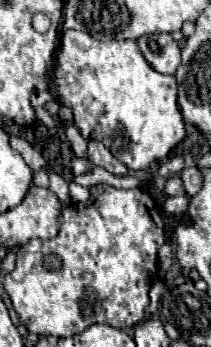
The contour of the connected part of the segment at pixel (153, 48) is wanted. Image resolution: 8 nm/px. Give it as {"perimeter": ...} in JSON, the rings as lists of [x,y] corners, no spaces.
{"perimeter":[[[151,34],[137,40],[145,60],[161,74],[175,74],[181,64],[181,48],[171,34]]]}

